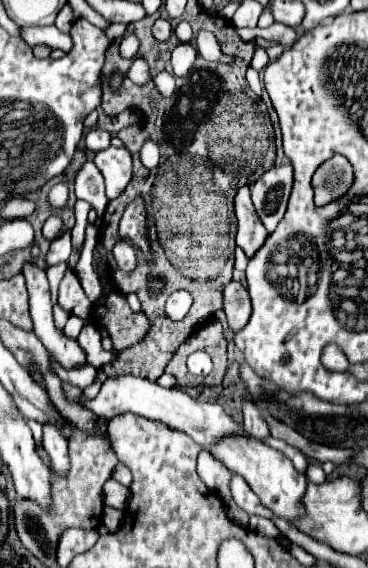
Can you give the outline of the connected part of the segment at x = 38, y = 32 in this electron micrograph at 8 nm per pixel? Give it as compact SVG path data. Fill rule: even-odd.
M35 26L35 28L21 28L21 38L29 46L37 44L47 44L49 48L59 48L63 52L71 50L71 36L69 34L59 34L55 26Z

